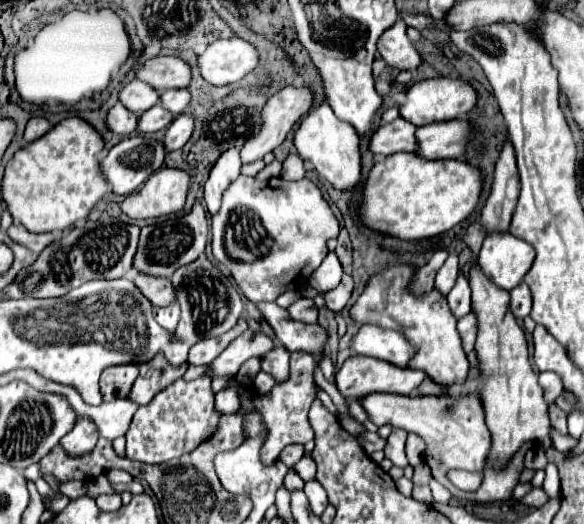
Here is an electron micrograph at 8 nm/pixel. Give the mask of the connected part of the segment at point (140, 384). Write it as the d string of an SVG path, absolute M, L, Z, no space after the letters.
M159 354L149 364L139 366L139 378L135 380L131 394L127 398L131 398L131 402L135 402L137 406L145 406L147 402L151 402L151 398L155 398L155 394L159 394L159 390L165 390L165 386L183 378L185 372L187 372L185 364L171 366Z

